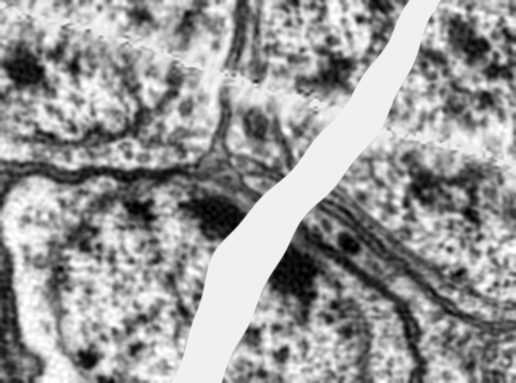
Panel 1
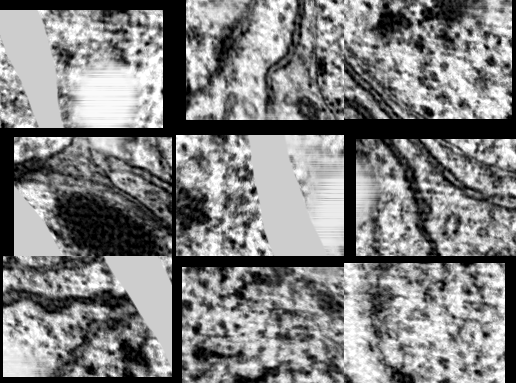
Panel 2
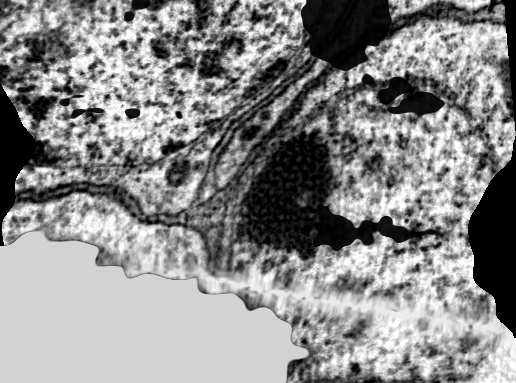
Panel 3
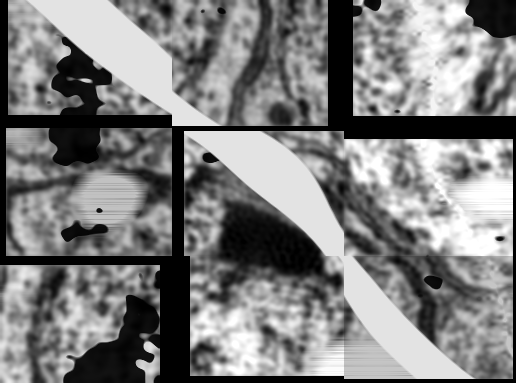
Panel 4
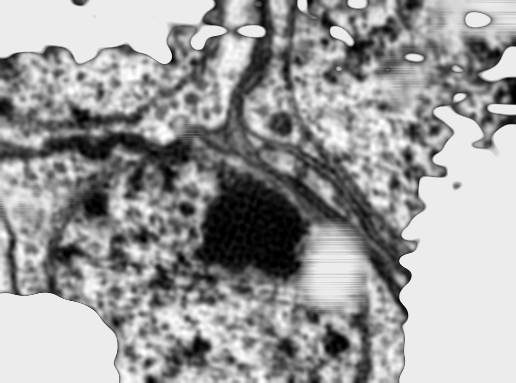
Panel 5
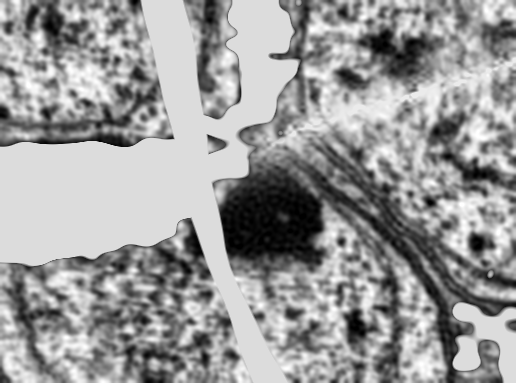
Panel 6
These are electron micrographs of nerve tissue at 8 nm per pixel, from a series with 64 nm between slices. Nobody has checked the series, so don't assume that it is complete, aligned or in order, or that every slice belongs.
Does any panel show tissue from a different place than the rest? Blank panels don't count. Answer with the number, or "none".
none

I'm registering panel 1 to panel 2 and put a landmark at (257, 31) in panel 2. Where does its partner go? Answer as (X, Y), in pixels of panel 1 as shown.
(196, 41)

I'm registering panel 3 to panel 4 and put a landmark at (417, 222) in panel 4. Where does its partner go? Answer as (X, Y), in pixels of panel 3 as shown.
(264, 58)

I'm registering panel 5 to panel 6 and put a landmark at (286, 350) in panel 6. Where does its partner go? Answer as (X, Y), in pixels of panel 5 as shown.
(263, 366)

